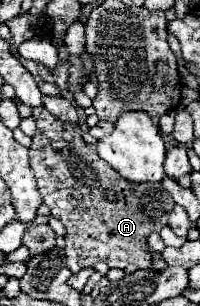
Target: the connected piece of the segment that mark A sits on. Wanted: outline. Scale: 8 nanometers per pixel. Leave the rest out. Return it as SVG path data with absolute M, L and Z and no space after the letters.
M36 107L33 109L33 119L37 121L37 131L35 131L35 135L33 135L33 145L29 147L29 157L31 157L31 169L33 169L33 173L35 173L35 179L37 179L37 187L39 187L39 193L41 193L41 197L43 197L43 203L51 209L51 217L55 217L55 219L59 219L63 225L65 225L65 229L67 229L67 237L65 237L65 241L67 241L67 245L65 245L65 257L67 257L67 267L73 271L73 273L79 273L81 269L85 269L85 267L93 267L95 263L99 263L99 261L105 261L109 267L117 267L117 269L125 269L127 265L135 265L137 269L149 269L151 267L151 255L149 255L149 247L147 247L147 237L149 237L149 233L153 233L153 231L161 231L161 227L165 227L167 225L167 219L169 219L169 213L171 213L171 209L173 209L173 205L175 205L175 201L171 199L171 195L163 189L163 185L161 183L129 183L129 181L125 181L115 169L111 169L99 155L97 155L97 149L95 149L95 145L87 145L85 141L83 141L83 137L81 137L81 127L79 127L79 123L61 123L57 117L53 117L45 107Z

